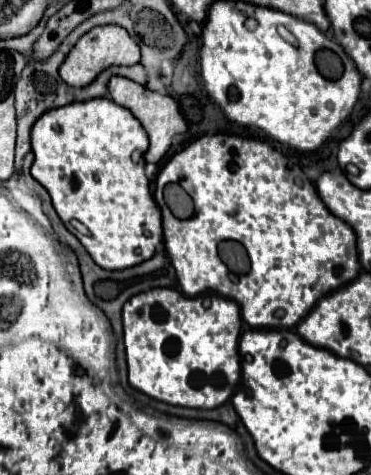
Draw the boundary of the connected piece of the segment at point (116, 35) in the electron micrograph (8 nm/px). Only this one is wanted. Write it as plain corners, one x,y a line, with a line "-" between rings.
106,25
106,27
94,27
86,35
80,37
80,41
74,45
74,49
66,55
60,77
72,85
72,87
86,87
96,79
96,75
102,69
108,69
112,65
136,65
140,61
140,47
132,41
132,37
126,33
124,27
118,25

